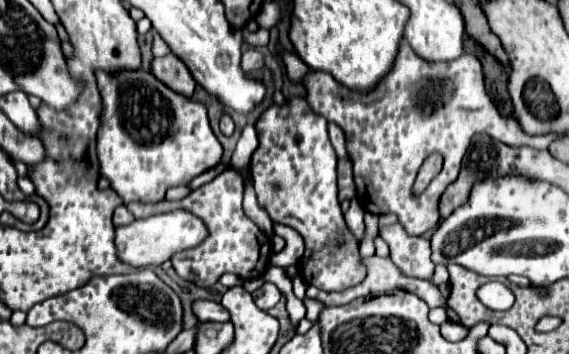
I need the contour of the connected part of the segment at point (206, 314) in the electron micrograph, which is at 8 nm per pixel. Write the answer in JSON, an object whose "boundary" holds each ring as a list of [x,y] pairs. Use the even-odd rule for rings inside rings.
{"boundary":[[[193,301],[191,309],[199,321],[229,321],[229,313],[215,301]]]}

